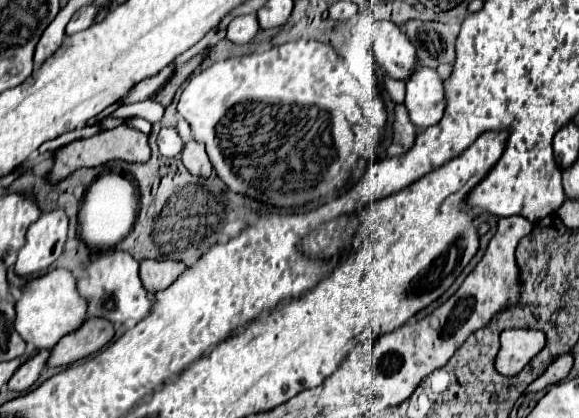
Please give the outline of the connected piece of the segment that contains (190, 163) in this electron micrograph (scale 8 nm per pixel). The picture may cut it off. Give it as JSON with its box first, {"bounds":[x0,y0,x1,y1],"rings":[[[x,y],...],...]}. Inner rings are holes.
{"bounds":[181,141,213,179],"rings":[[[189,141],[189,143],[185,145],[185,151],[183,151],[181,159],[183,159],[183,165],[189,169],[189,173],[195,175],[195,177],[207,179],[207,177],[213,173],[213,167],[211,167],[211,163],[209,163],[207,151],[205,151],[205,147],[201,147],[201,143],[197,143],[197,141]]]}

